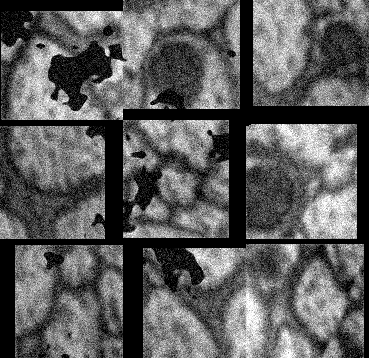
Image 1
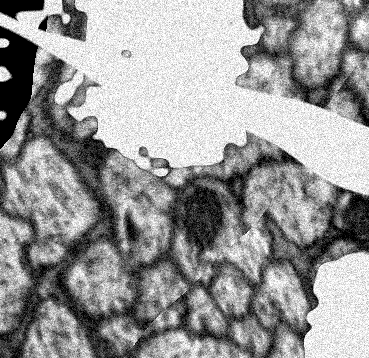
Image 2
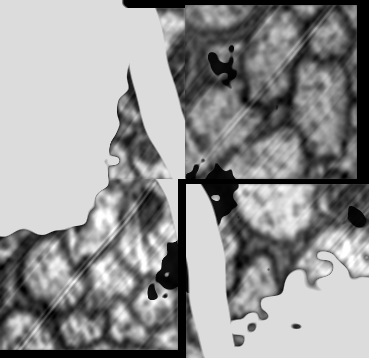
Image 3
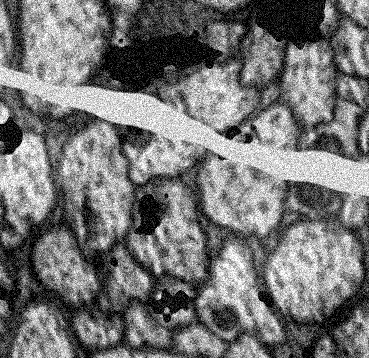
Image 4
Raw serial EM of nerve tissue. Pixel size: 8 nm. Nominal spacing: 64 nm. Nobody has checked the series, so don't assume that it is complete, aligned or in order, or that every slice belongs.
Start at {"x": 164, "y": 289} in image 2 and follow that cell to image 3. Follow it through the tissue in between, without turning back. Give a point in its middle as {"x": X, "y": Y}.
{"x": 107, "y": 279}

